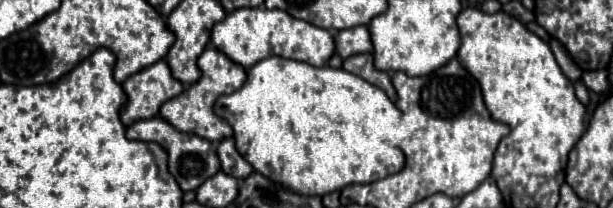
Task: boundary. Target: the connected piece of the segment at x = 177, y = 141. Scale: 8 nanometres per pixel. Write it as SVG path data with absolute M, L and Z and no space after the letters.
M160 116L150 118L150 120L142 120L142 122L134 122L134 126L126 128L126 138L160 144L168 154L168 172L174 176L174 180L178 182L178 186L184 192L196 190L202 182L206 182L208 178L212 178L220 170L220 160L216 156L214 146L208 140L204 140L196 134L184 134L184 132L176 130L174 126L170 126L166 120L162 120Z

